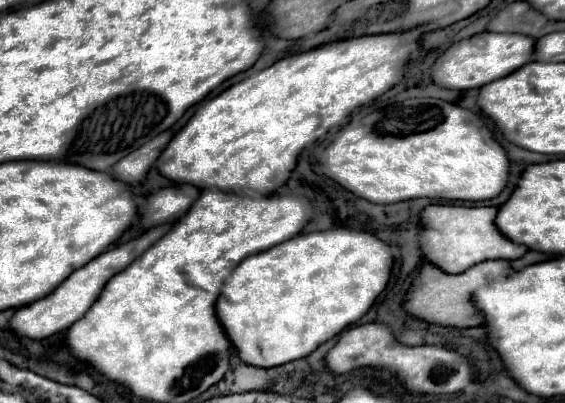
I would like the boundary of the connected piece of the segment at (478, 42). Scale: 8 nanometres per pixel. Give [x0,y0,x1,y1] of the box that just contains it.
[433,32,535,90]

